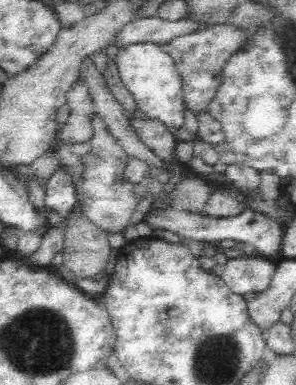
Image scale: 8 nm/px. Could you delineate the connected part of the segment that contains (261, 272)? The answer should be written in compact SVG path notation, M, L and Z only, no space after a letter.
M253 252L242 257L229 256L221 278L234 293L263 292L271 284L277 266L269 257Z

